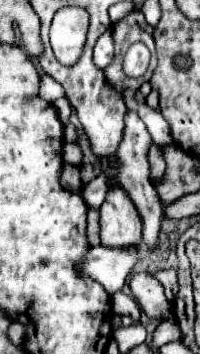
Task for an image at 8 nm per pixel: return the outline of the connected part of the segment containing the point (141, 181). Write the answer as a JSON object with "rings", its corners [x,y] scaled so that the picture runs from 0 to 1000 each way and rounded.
{"rings":[[[650,314],[630,319],[620,331],[620,387],[600,398],[600,415],[590,415],[590,449],[600,449],[600,483],[590,483],[590,517],[630,534],[630,545],[650,545],[650,562],[670,568],[670,579],[690,585],[690,602],[710,613],[710,630],[720,630],[720,653],[710,653],[710,675],[720,686],[760,703],[780,675],[790,675],[790,658],[800,658],[800,619],[810,619],[810,573],[790,562],[790,545],[780,545],[780,528],[770,517],[750,511],[750,455],[740,455],[740,427],[750,427],[750,410],[760,410],[760,387],[720,353],[720,342],[690,331],[690,319]]]}

